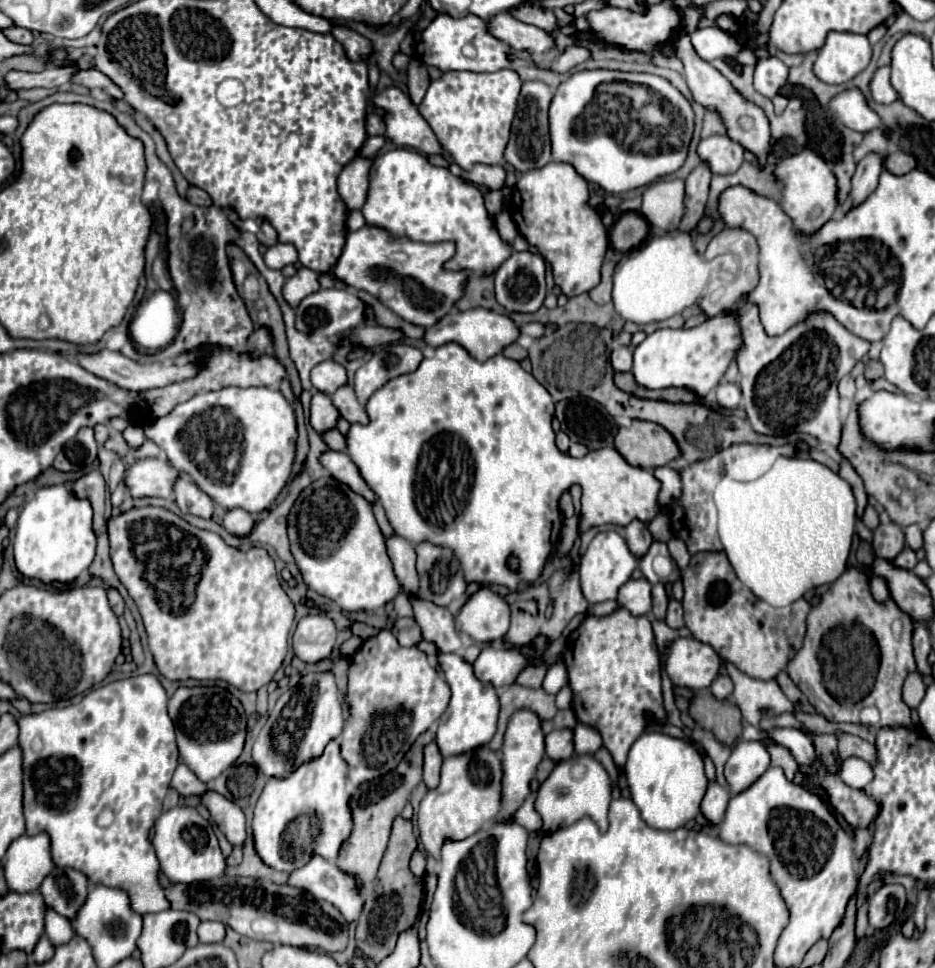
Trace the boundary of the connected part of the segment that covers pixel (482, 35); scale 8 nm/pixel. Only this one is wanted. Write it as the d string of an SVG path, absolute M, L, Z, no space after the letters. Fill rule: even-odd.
M440 13L424 31L422 31L422 39L416 47L416 57L426 63L426 65L434 65L440 71L474 71L474 73L486 73L486 71L498 71L498 69L506 69L512 65L512 61L508 59L508 51L510 47L506 43L502 43L500 39L496 39L494 35L490 35L488 31L488 23L476 15L466 15L460 19L454 19L446 13ZM466 45L474 47L474 57L466 57L462 53L462 49Z

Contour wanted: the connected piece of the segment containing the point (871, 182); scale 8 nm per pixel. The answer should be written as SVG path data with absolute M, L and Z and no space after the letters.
M876 153L866 155L858 165L856 165L856 173L852 177L852 205L860 205L866 201L866 197L878 187L878 177L884 171L882 165L882 157Z

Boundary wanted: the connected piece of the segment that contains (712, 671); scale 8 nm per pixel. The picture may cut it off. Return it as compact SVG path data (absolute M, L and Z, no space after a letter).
M678 637L668 645L664 659L670 681L686 689L708 689L720 669L718 653L694 637Z

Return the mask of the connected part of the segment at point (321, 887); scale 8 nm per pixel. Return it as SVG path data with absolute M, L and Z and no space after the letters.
M314 855L304 867L292 871L288 885L306 889L314 897L332 903L348 923L356 921L362 911L362 897L358 893L356 877L342 873L334 863L318 855Z

